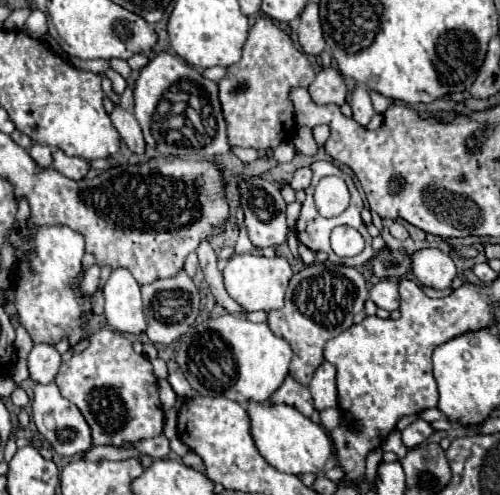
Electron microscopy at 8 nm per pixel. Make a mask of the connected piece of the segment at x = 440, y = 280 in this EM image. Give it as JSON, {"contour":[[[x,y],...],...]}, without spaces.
{"contour":[[[427,248],[413,252],[413,274],[423,286],[443,290],[449,288],[455,278],[455,262],[441,250]]]}

